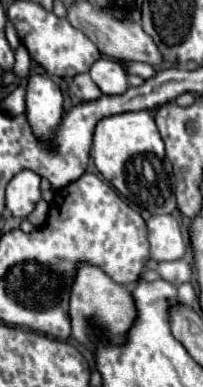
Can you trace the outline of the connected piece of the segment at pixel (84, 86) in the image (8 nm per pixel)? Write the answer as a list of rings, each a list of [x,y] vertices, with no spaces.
[[[76,74],[72,84],[70,84],[70,92],[76,94],[82,102],[88,102],[88,100],[96,100],[102,96],[100,88],[92,82],[90,74]]]

